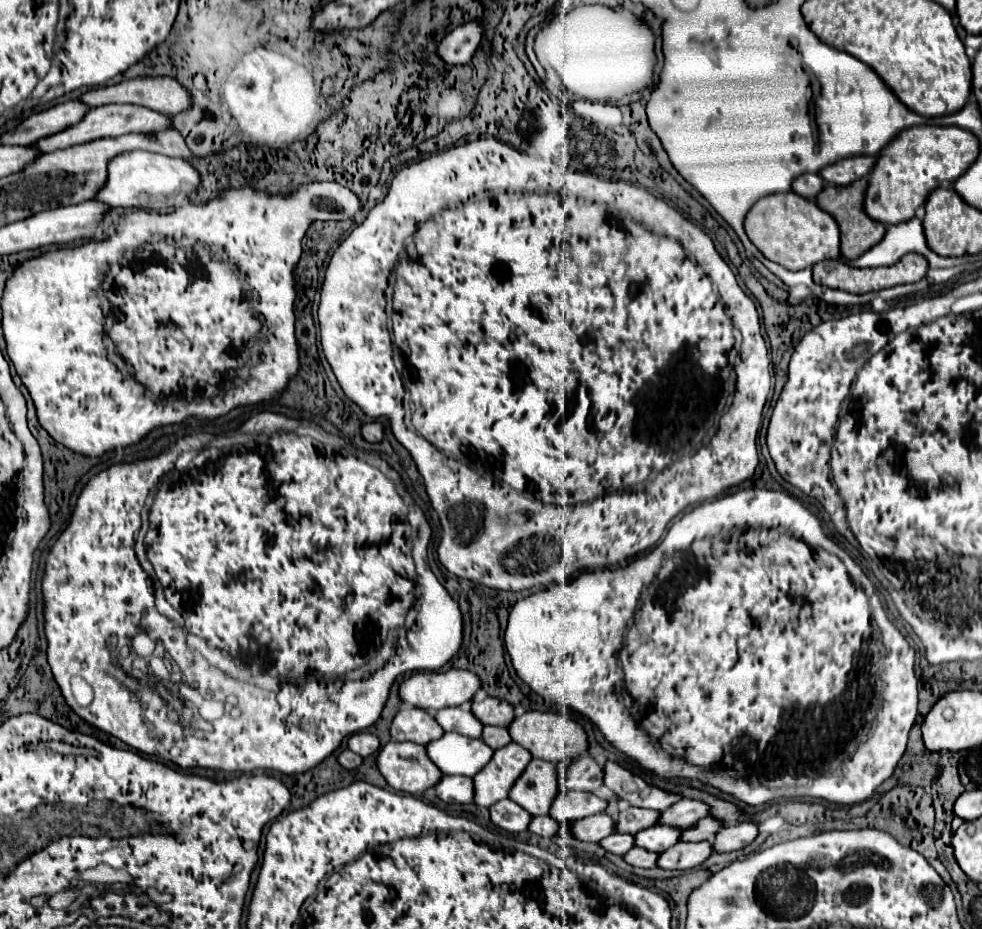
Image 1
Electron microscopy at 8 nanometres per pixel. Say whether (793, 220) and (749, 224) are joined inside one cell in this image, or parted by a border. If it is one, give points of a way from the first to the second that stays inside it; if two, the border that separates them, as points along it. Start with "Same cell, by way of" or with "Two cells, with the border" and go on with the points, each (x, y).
Same cell, by way of (776, 232)

